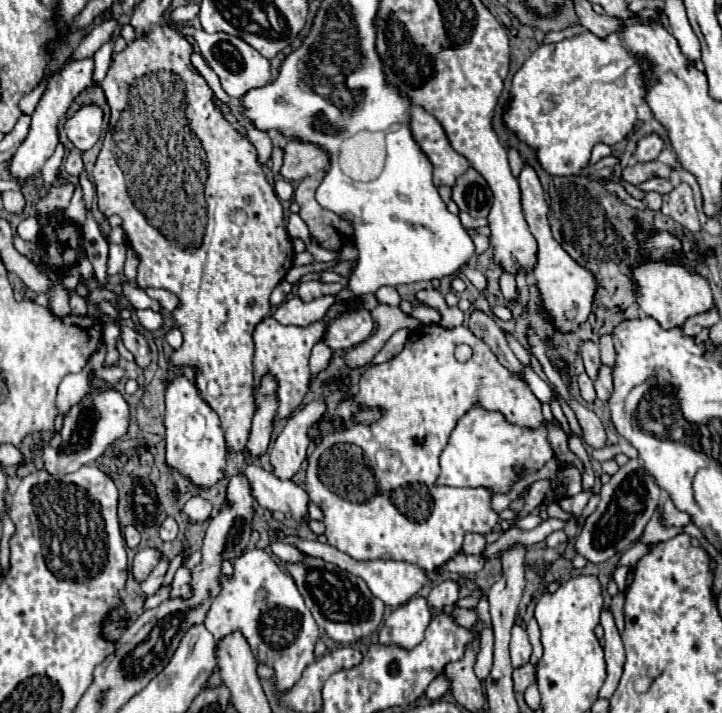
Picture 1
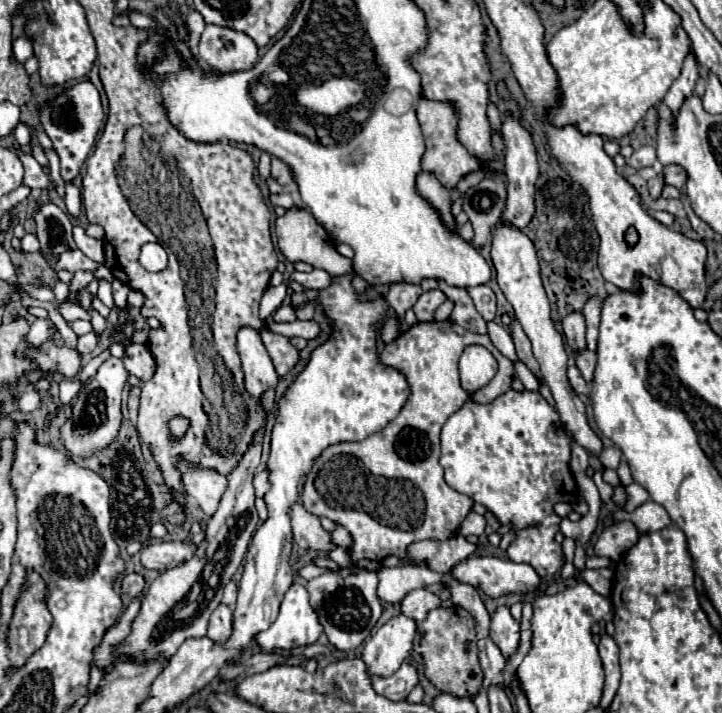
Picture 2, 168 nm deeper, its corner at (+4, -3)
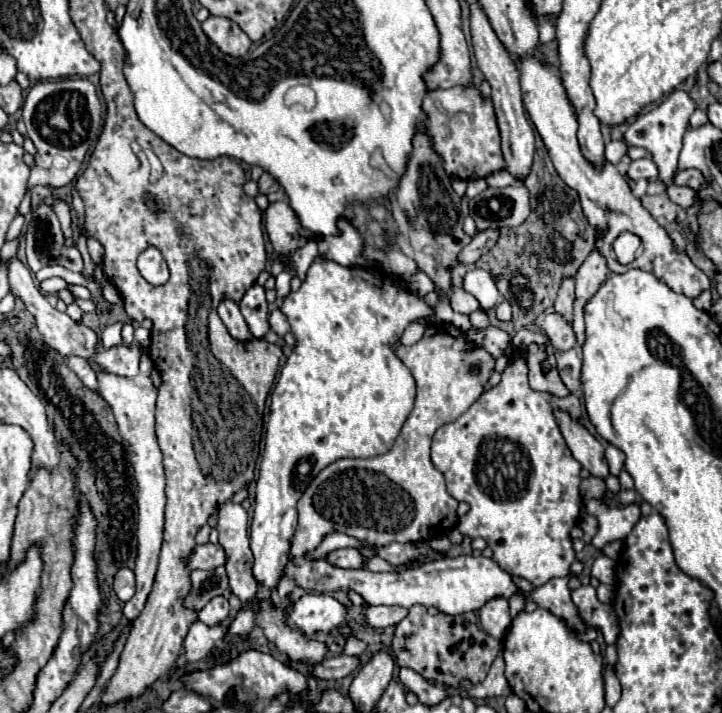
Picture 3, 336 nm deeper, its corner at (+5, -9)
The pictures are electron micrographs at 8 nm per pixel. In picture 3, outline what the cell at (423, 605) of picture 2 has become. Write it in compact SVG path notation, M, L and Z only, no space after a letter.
M380 604L380 606L368 606L364 618L366 618L368 626L372 626L372 628L386 628L386 626L398 624L406 614L408 614L408 610L402 606Z

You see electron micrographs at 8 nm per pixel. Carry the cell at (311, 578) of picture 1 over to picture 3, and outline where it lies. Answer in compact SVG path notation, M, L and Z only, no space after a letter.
M344 628L342 634L346 636L346 644L344 644L344 654L350 654L350 656L360 656L364 650L366 650L366 644L356 640L352 634L350 634L350 628Z

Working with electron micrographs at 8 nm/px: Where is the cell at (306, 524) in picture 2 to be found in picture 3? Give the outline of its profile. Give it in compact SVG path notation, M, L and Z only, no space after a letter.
M344 548L344 550L334 550L332 554L326 556L334 566L340 568L364 568L366 558L362 556L360 550L356 548Z

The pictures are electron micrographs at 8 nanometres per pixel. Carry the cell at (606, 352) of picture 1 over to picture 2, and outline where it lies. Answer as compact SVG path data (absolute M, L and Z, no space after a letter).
M591 298L585 308L583 316L587 322L587 348L591 352L597 350L597 336L599 336L599 322L601 322L601 304L597 298Z

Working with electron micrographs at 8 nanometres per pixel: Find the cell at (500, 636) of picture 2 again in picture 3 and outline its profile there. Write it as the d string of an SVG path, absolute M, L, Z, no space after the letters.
M492 598L492 602L486 602L480 608L482 628L498 640L504 638L510 622L512 622L512 616L508 612L508 600L506 598Z

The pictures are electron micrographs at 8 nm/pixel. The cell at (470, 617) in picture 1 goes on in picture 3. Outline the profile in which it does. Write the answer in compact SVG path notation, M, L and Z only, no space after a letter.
M416 604L408 608L408 616L396 624L390 650L398 666L412 668L430 682L434 680L444 686L460 688L462 678L468 678L474 684L486 678L490 664L502 650L502 642L480 628L474 612L456 616L438 612L436 616L430 616L426 606Z

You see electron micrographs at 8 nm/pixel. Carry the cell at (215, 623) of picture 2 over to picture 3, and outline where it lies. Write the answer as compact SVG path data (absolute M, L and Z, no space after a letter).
M224 596L212 598L208 602L208 606L204 606L204 610L198 612L198 620L204 622L204 624L208 624L208 626L226 622L228 620L228 600Z

